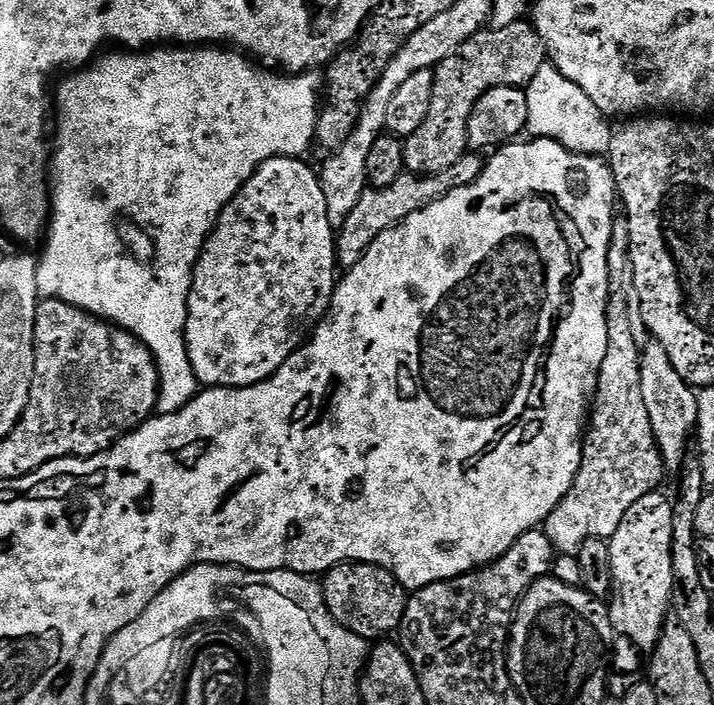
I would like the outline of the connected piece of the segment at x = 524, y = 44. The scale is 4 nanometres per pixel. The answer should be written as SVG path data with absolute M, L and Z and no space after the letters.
M517 22L501 28L488 26L476 32L466 42L462 42L456 52L451 52L434 69L434 94L430 98L426 122L422 122L422 126L418 126L418 130L414 130L414 134L403 141L405 169L417 176L435 176L437 172L444 172L454 162L458 162L469 151L468 119L470 110L474 110L478 98L482 98L482 94L486 94L486 90L491 88L524 88L545 63L544 44L533 25L528 22Z

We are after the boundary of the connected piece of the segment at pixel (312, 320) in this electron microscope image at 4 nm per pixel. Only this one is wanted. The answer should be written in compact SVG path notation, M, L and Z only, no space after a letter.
M272 156L266 162L262 162L252 177L239 188L234 199L220 211L220 217L212 225L212 231L204 241L200 256L196 259L196 266L192 270L188 317L184 323L184 345L188 351L192 372L201 385L210 388L249 388L263 380L269 380L287 362L288 357L301 347L302 341L313 331L314 325L328 311L334 285L338 280L334 228L328 223L328 213L324 207L324 197L320 195L317 173L313 169L311 172L304 162L303 159L294 156Z

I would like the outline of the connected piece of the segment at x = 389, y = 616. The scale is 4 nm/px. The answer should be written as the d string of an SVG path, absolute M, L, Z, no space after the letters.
M336 564L329 572L323 573L322 591L327 615L369 642L391 637L388 635L399 629L404 617L406 589L385 568L379 568L376 564Z

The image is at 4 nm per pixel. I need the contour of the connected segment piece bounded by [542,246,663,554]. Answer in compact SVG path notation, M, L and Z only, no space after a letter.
M623 247L608 249L608 345L600 372L596 375L596 390L590 400L590 419L582 436L580 469L568 492L542 525L544 536L560 554L575 553L588 539L611 540L626 510L630 510L638 498L661 487L663 460L656 449L655 434L652 433L639 389L641 345L632 333L626 306L626 290L629 291L630 284L623 271L629 266Z

